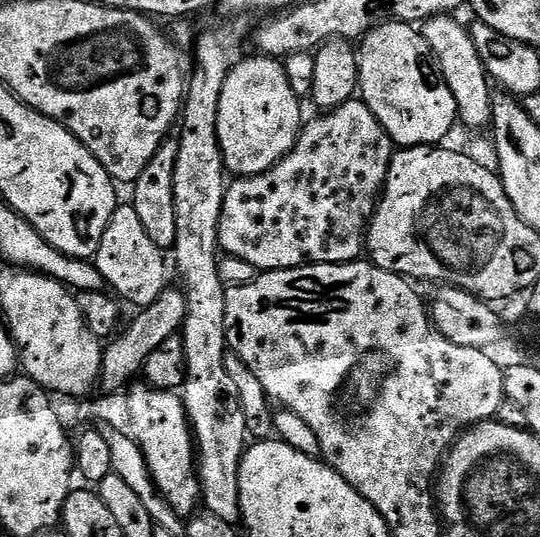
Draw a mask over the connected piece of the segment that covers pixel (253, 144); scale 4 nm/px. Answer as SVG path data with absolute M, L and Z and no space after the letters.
M254 54L250 60L242 59L225 83L219 106L217 133L226 169L234 177L240 178L258 176L274 168L297 145L297 139L301 136L303 131L301 104L302 101L292 89L291 82L285 73L285 65L280 59L260 54Z

